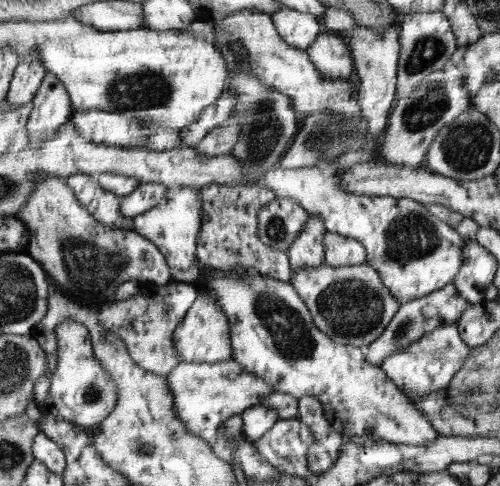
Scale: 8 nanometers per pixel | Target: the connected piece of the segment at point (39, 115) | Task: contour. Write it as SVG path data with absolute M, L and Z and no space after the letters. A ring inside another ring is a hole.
M47 73L32 102L26 126L30 145L40 146L44 141L55 138L73 111L64 84L53 73Z

